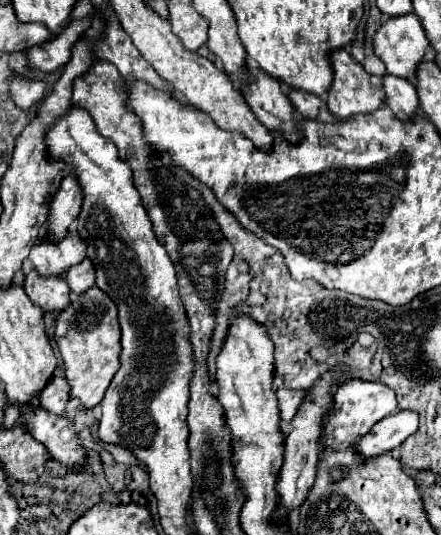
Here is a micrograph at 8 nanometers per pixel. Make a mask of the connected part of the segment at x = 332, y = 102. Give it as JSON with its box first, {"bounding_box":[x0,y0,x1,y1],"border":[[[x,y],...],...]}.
{"bounding_box":[327,49,385,119],"border":[[[339,49],[333,53],[331,57],[333,61],[333,71],[335,71],[335,79],[333,85],[327,93],[327,105],[329,111],[339,117],[339,119],[349,119],[355,117],[359,113],[371,113],[375,109],[379,109],[385,103],[385,91],[383,91],[383,77],[379,75],[371,75],[363,69],[361,63],[357,63],[345,49]]]}

